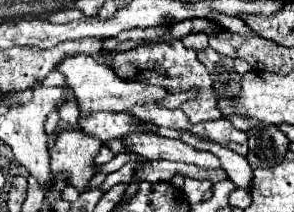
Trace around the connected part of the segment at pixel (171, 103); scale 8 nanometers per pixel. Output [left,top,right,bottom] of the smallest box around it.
[158,89,200,109]

